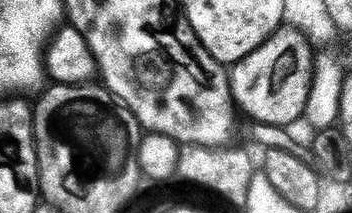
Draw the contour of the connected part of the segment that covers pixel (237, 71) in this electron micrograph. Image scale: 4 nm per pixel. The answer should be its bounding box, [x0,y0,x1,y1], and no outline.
[230,27,316,127]

